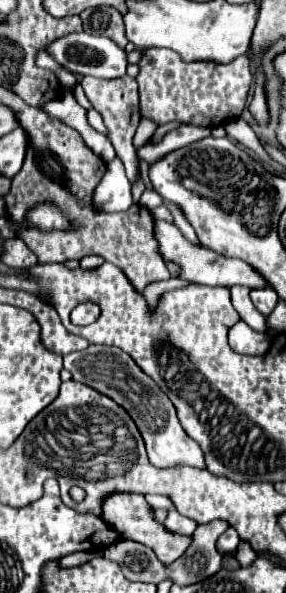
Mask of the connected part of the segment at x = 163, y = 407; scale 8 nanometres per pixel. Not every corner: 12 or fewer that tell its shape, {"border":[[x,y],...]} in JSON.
{"border":[[90,344],[64,368],[118,402],[156,468],[206,468],[160,386],[124,350]]}

